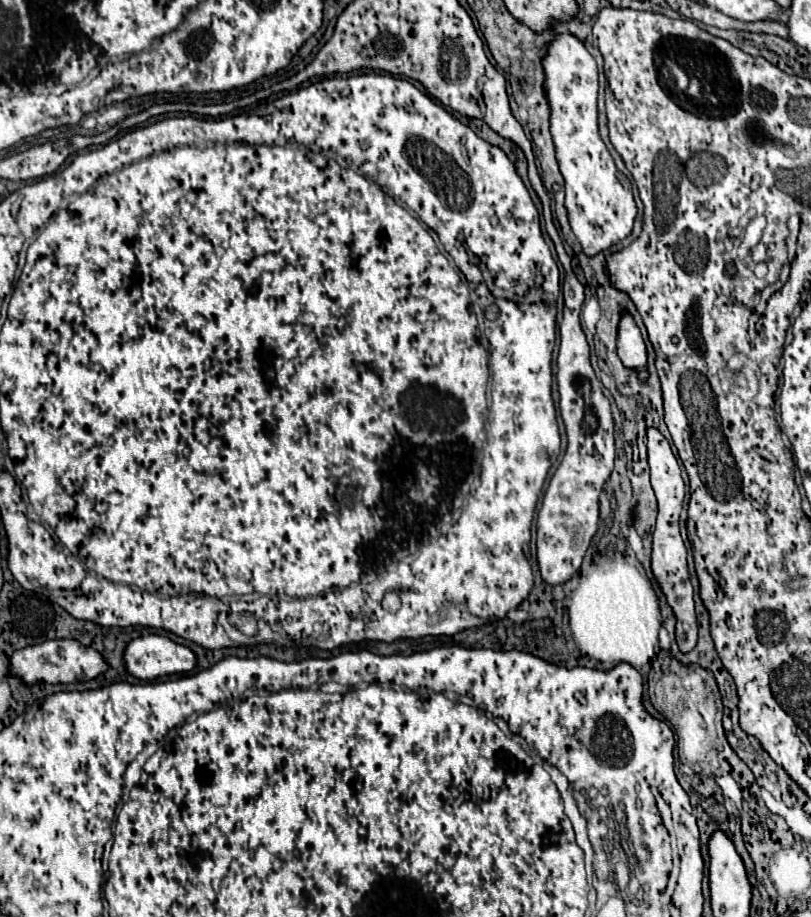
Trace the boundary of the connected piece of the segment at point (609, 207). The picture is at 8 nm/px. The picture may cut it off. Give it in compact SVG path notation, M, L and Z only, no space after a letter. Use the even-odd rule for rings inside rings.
M556 34L542 58L544 92L550 106L550 134L566 182L566 210L574 236L586 256L622 242L634 228L636 204L628 178L616 168L598 134L598 68L592 54L572 34Z

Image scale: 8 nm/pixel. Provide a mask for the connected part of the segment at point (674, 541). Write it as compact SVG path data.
M648 430L648 464L650 464L650 474L652 474L652 488L658 498L658 522L654 530L654 542L652 542L652 572L658 580L658 586L662 588L668 606L676 614L676 642L682 654L688 654L696 646L698 638L698 622L694 614L694 588L690 582L688 574L688 562L686 562L686 546L680 536L680 510L682 510L682 500L684 500L684 482L680 476L678 462L670 450L668 440L656 430Z

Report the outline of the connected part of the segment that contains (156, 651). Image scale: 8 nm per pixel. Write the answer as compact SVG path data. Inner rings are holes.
M150 634L134 638L124 650L128 674L140 680L154 680L168 674L190 672L196 666L196 656L190 648L172 642L166 636Z

